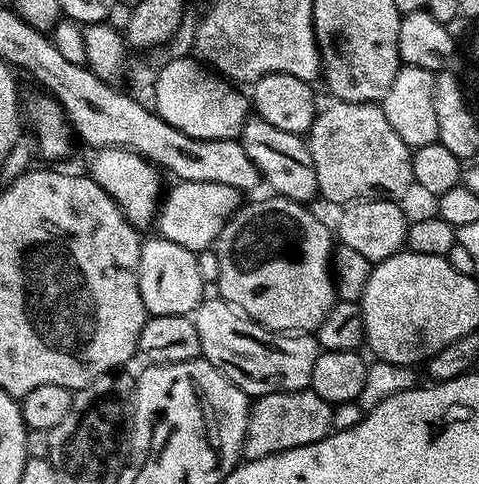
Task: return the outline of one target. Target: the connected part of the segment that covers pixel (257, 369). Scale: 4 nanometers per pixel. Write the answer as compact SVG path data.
M203 299L192 313L196 334L200 334L201 359L220 370L224 378L231 380L250 398L309 389L312 369L320 351L317 335L269 332L226 300L213 299Z

